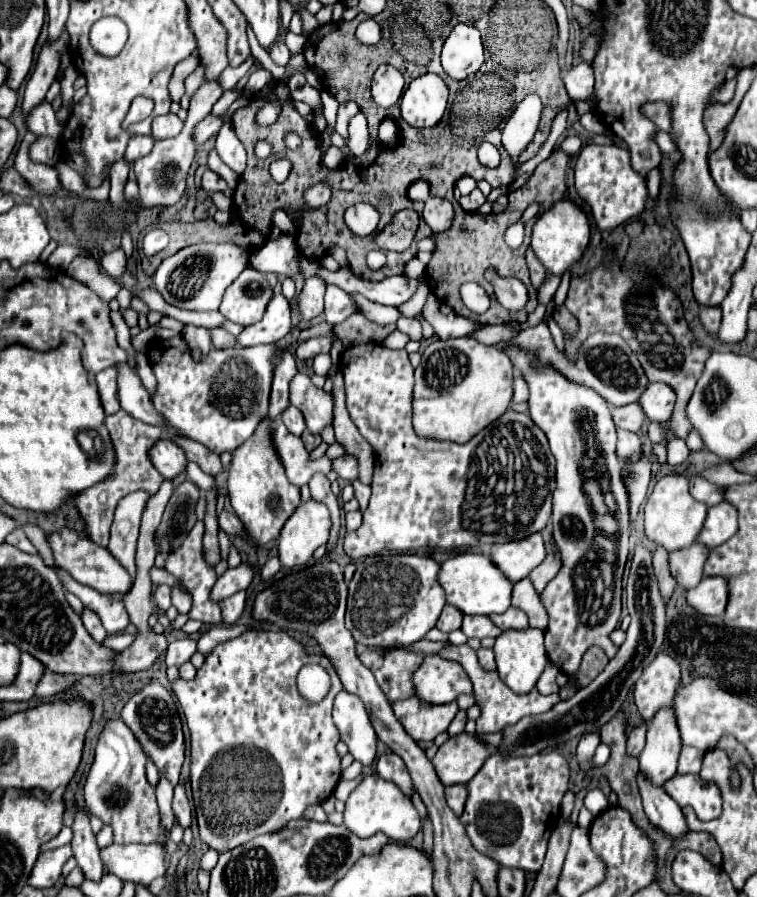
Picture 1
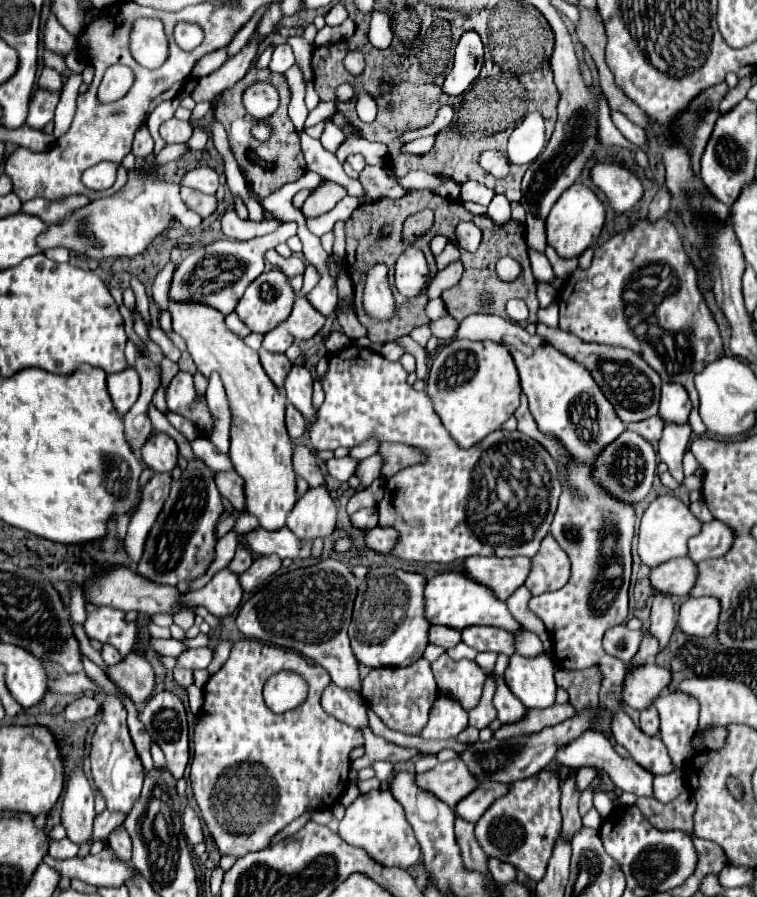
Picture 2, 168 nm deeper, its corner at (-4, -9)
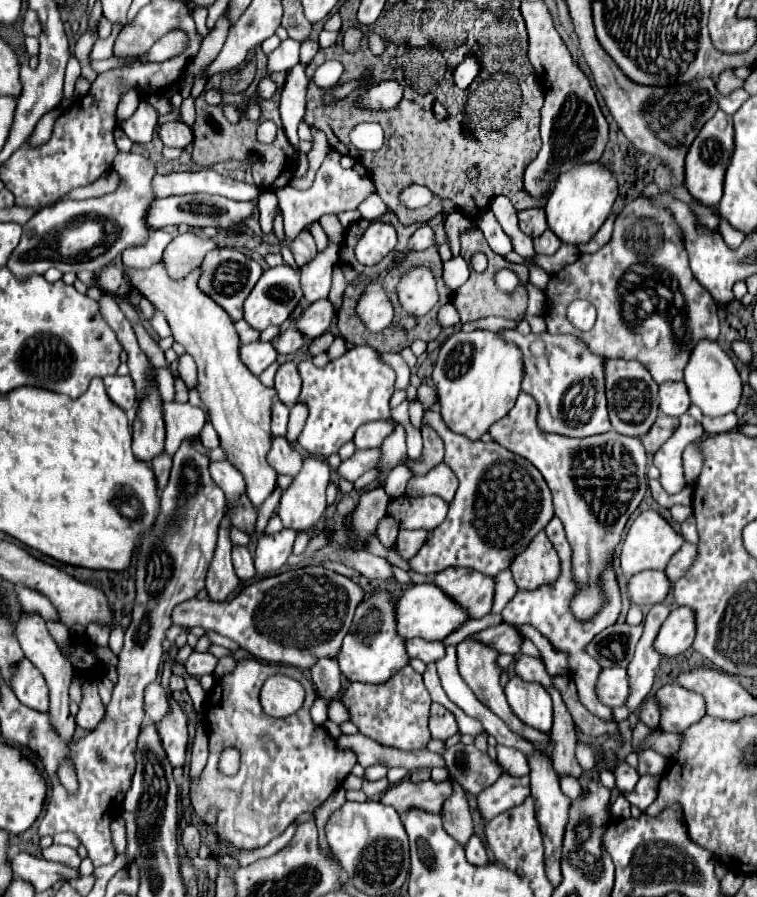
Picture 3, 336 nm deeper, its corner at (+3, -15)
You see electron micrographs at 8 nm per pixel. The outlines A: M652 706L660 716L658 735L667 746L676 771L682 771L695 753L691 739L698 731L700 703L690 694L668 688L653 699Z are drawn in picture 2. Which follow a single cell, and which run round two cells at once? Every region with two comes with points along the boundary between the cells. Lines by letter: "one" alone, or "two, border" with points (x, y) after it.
A: one

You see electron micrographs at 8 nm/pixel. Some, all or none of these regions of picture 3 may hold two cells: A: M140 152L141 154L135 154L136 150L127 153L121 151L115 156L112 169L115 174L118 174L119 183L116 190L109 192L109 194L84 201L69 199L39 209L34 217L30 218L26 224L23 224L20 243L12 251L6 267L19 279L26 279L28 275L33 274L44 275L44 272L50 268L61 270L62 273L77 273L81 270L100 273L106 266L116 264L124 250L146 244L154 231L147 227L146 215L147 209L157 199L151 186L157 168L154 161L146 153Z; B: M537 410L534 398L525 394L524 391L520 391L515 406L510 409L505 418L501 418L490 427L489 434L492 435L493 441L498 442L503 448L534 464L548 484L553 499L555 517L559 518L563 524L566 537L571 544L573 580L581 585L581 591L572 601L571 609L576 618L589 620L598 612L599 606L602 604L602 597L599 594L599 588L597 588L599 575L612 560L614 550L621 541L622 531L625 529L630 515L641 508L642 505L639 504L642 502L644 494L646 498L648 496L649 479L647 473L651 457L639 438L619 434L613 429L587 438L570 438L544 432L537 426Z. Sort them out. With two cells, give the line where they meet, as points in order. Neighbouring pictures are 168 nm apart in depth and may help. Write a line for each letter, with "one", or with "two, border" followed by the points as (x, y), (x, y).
A: one
B: one

